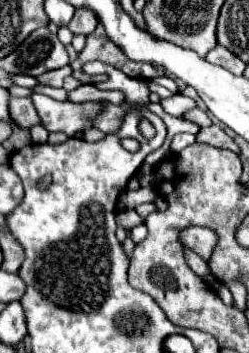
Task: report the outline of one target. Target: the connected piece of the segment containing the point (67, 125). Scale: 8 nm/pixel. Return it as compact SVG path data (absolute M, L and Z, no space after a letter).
M33 94L31 100L45 128L49 132L65 132L67 136L93 128L93 120L103 112L101 102L59 102L43 94Z

